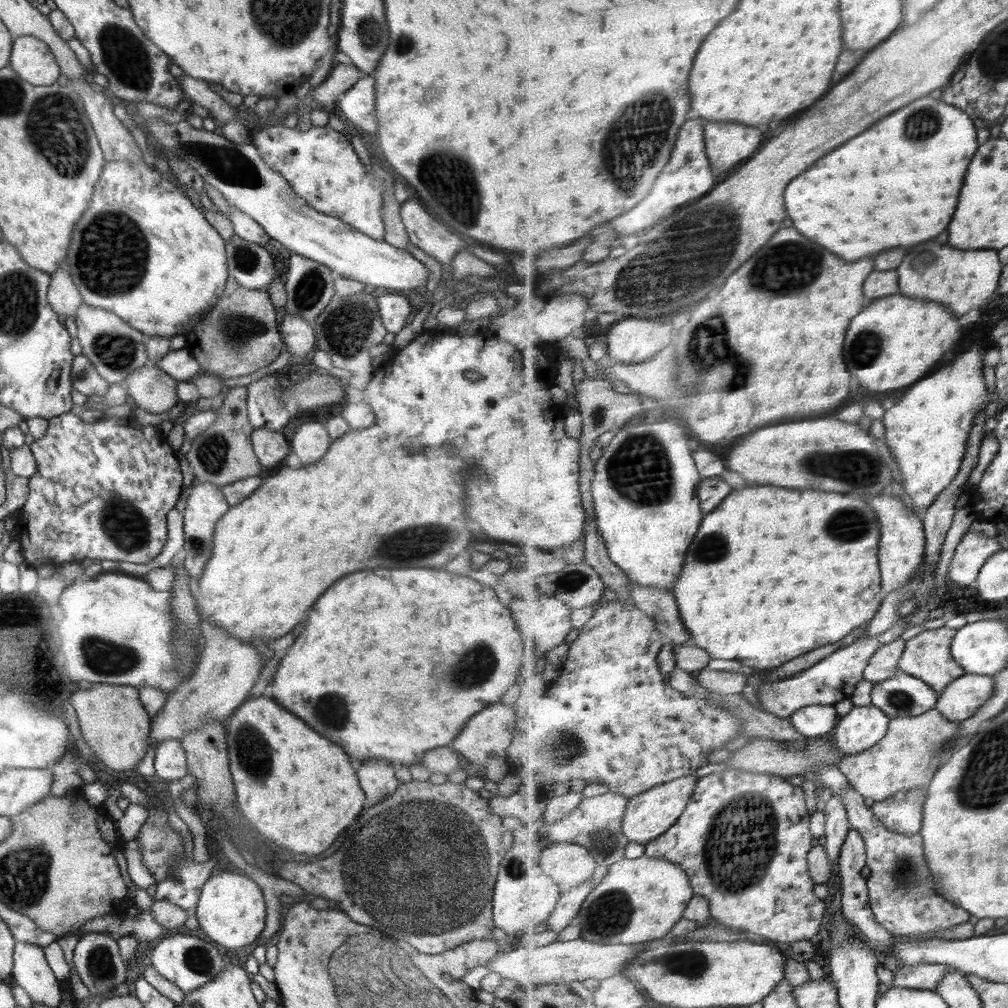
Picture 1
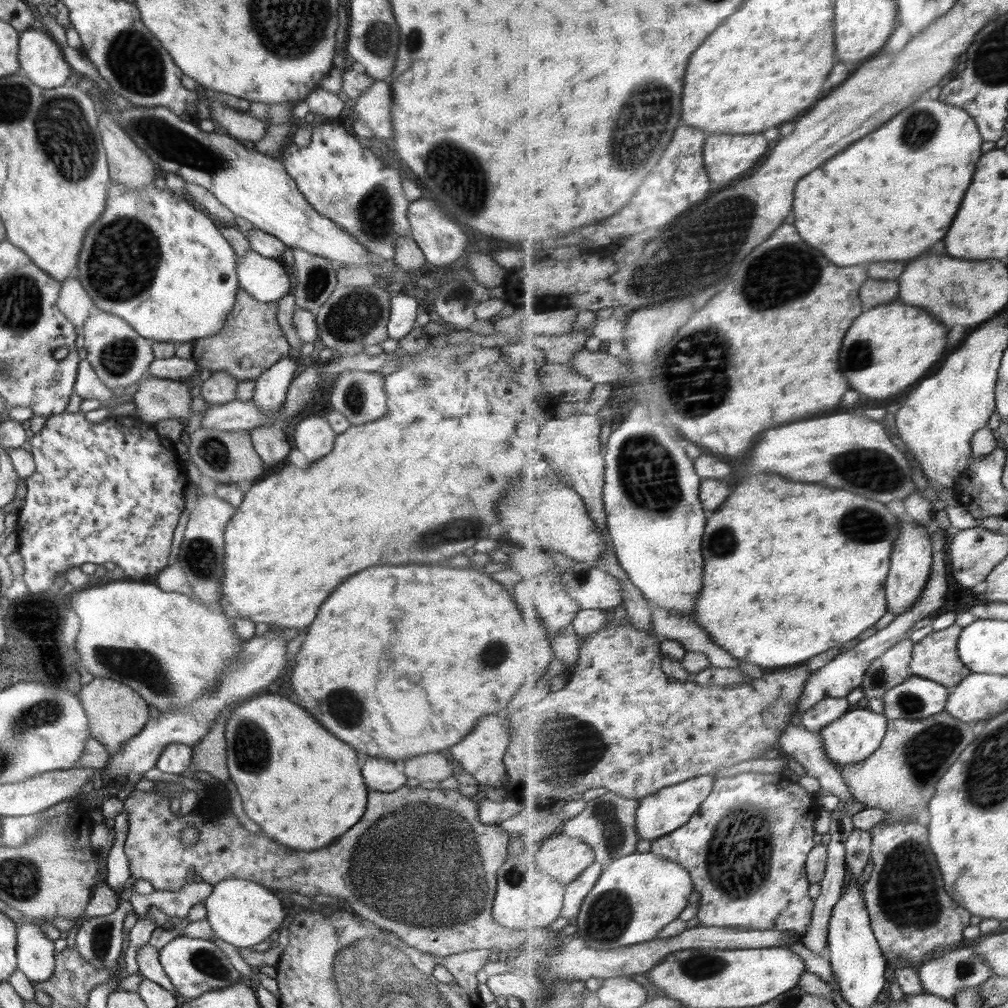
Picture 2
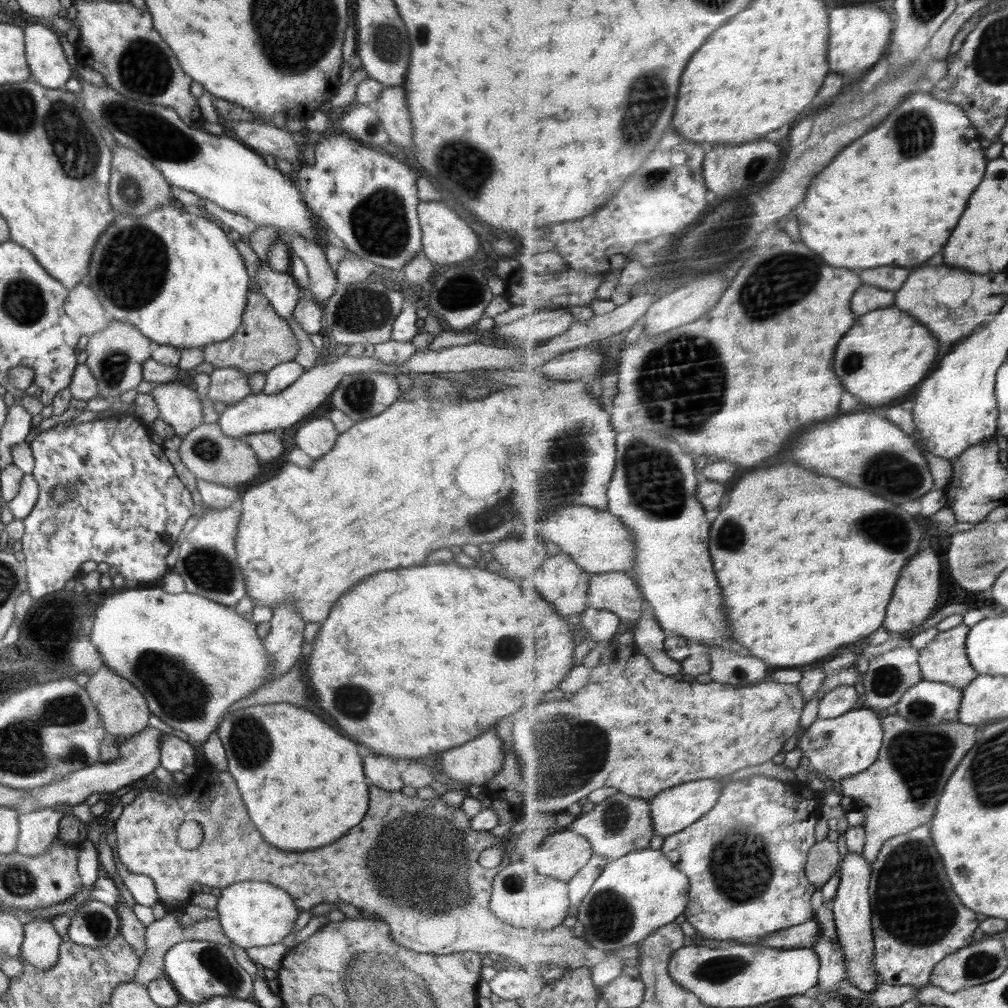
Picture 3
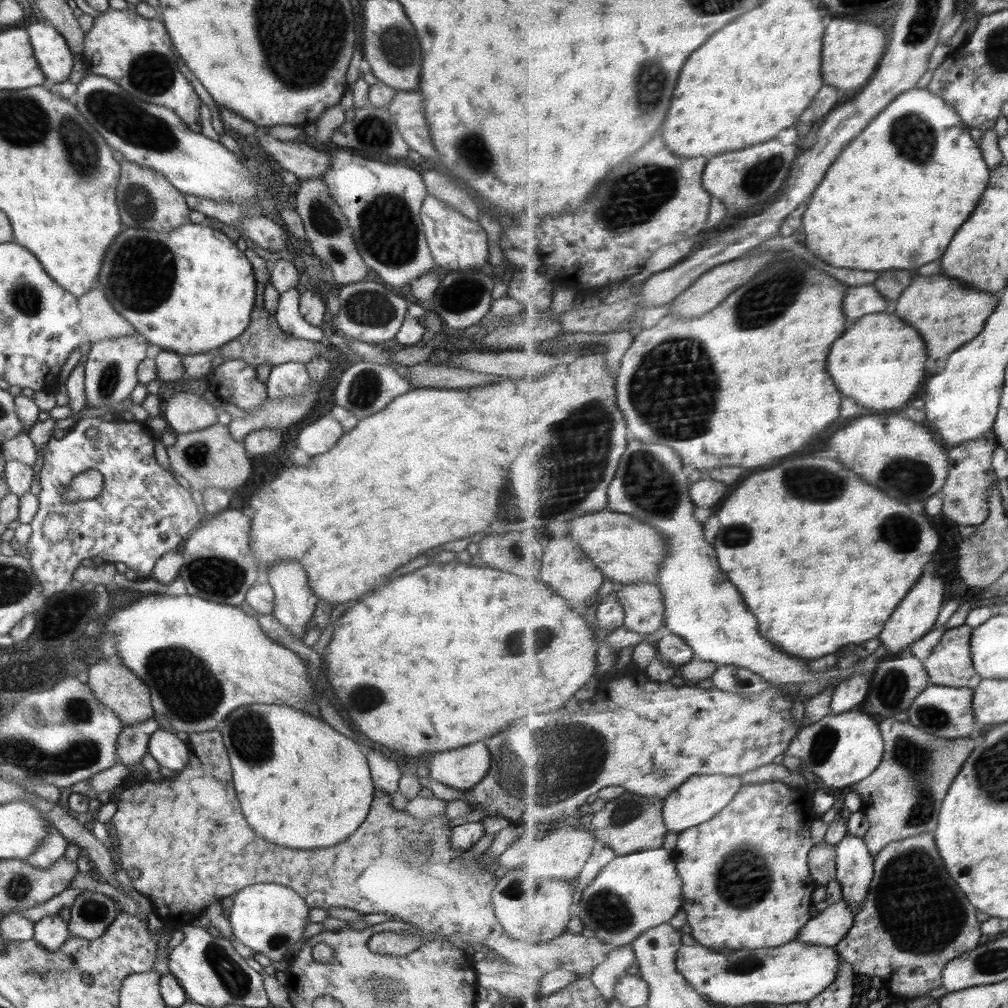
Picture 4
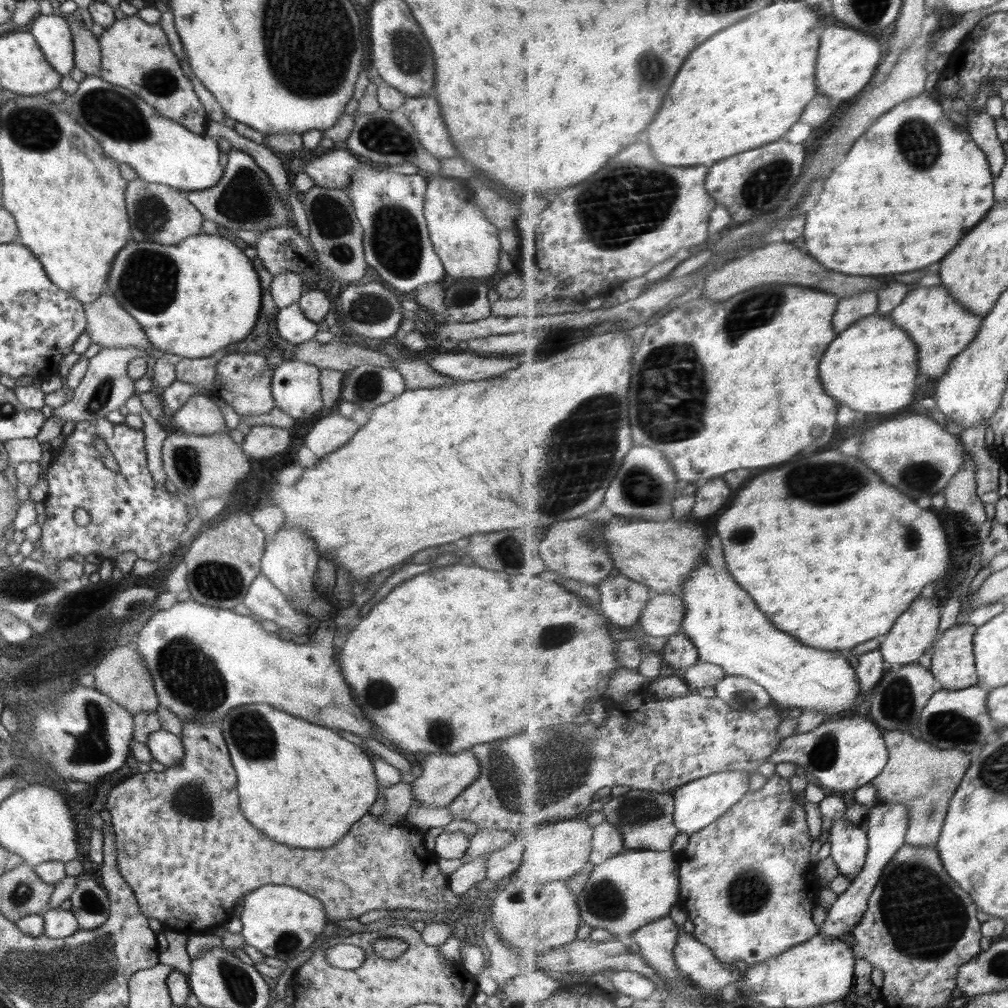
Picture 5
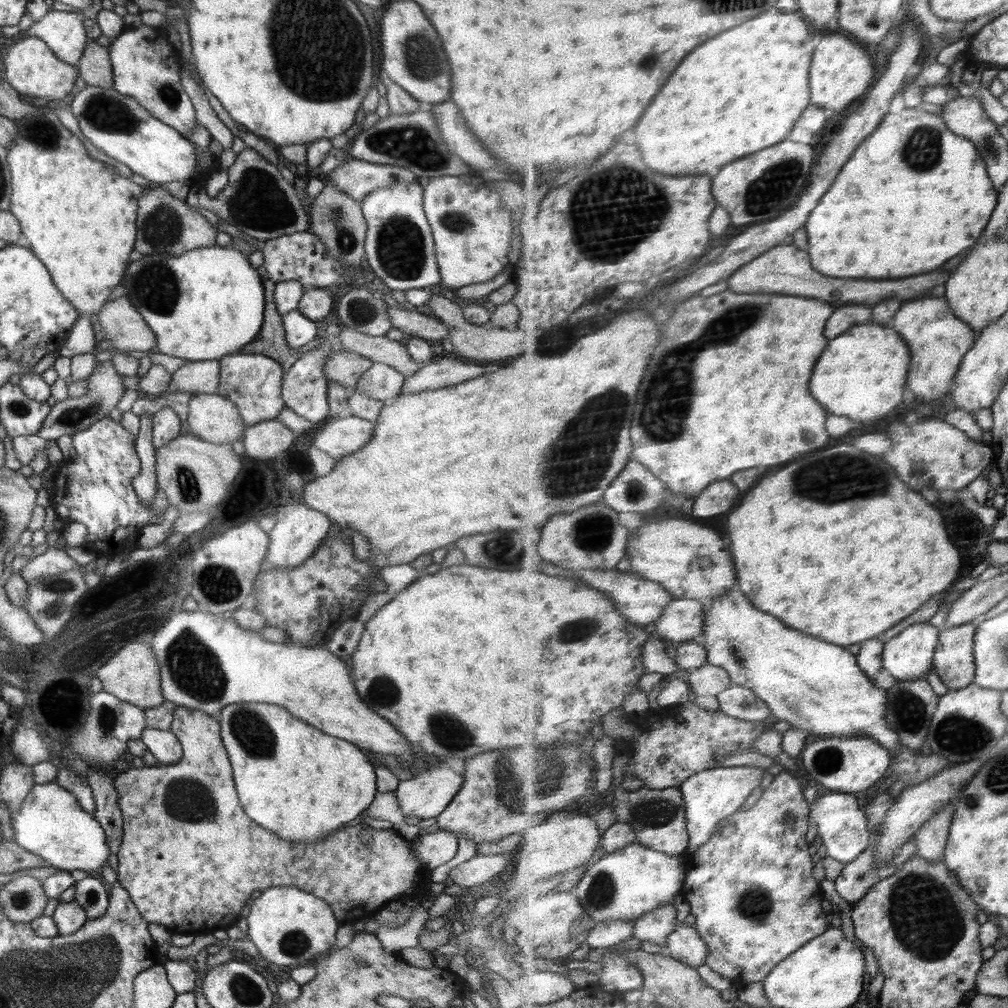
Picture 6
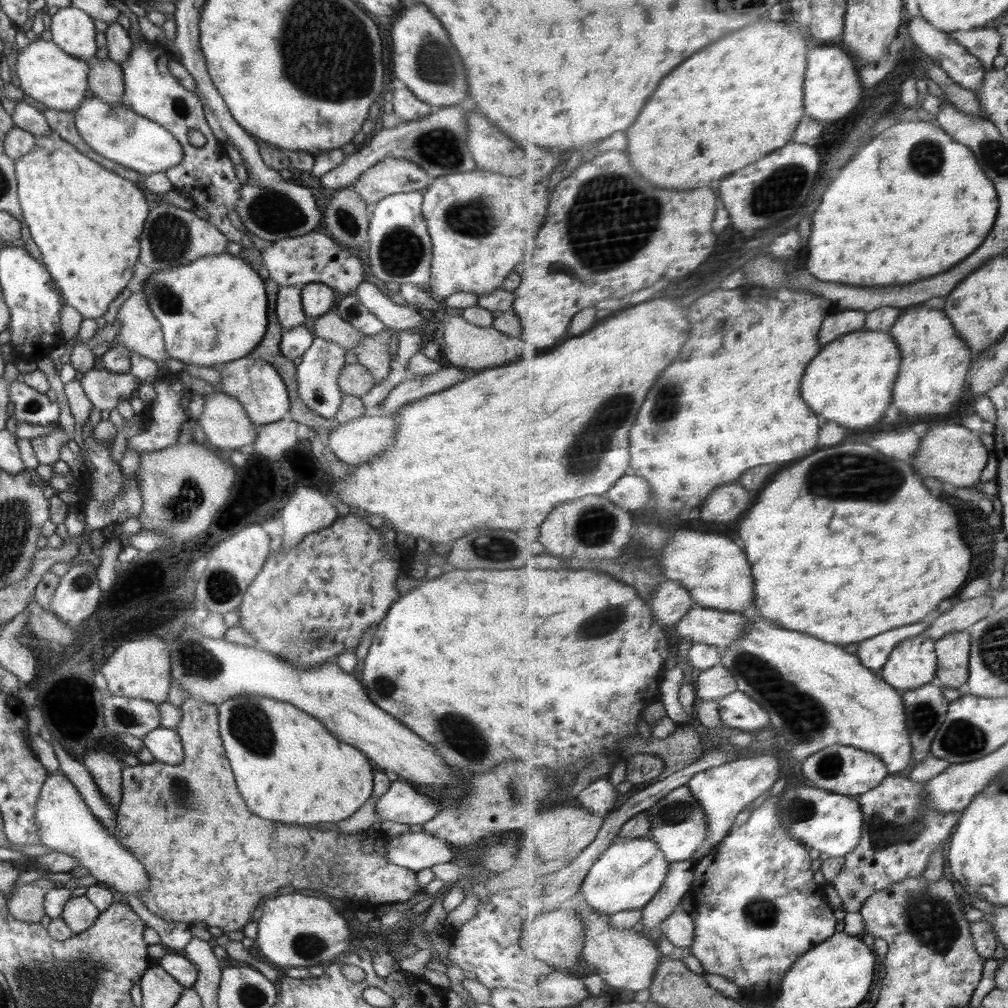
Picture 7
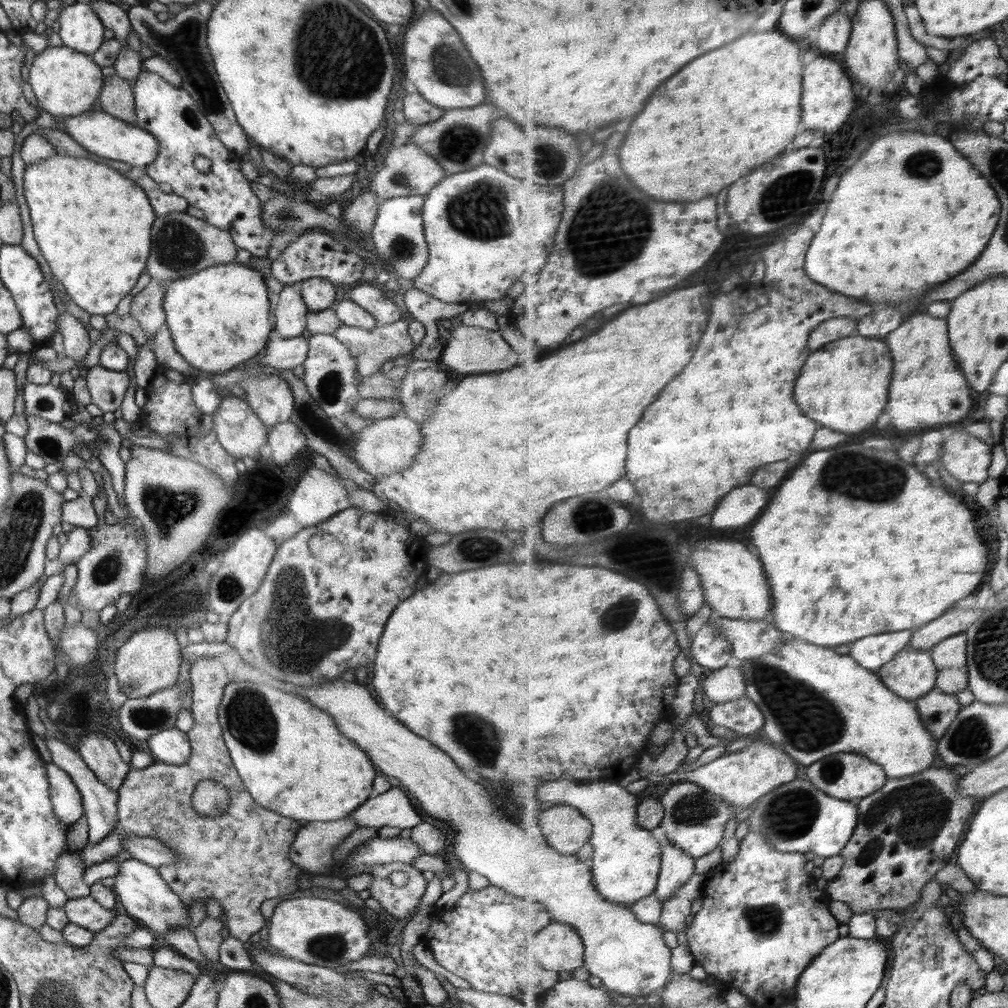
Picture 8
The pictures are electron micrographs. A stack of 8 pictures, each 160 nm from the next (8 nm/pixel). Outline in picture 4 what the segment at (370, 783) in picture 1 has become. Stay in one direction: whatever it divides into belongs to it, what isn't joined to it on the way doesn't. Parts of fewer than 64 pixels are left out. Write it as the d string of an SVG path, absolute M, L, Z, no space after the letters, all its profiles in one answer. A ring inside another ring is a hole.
M360 744L360 750L368 758L370 774L375 788L380 788L380 790L390 794L396 792L401 778L396 762L389 759L387 753L380 754L380 752L372 750L372 748L366 748L364 744Z

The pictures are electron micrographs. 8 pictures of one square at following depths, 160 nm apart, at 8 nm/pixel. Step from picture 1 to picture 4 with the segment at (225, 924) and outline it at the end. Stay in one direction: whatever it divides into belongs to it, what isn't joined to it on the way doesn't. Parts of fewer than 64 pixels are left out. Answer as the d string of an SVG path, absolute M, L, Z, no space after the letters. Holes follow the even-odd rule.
M258 883L245 886L232 896L234 903L229 921L234 936L254 952L260 952L273 962L289 958L303 942L302 933L309 923L306 901L289 886L281 883Z

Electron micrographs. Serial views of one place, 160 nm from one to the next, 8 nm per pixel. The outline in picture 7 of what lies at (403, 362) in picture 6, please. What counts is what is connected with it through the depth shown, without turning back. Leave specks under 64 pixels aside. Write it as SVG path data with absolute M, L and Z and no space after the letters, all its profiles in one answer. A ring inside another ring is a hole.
M330 310L310 321L309 326L316 337L334 341L346 350L354 350L358 345L361 345L361 340L365 337L363 332L356 330L342 320L335 310Z

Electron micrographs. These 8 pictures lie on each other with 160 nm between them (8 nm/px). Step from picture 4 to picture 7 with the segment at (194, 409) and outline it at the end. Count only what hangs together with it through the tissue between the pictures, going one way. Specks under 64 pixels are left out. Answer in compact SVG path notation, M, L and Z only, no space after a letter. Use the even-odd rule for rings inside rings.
M218 389L214 393L204 395L205 405L202 414L197 419L199 426L206 435L206 441L214 448L238 450L250 446L256 440L256 427L249 419L244 407L233 396Z

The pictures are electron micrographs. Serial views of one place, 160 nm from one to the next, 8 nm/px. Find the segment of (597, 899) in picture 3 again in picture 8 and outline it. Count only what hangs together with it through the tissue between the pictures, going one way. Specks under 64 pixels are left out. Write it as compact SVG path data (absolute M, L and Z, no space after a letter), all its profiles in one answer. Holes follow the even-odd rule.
M558 780L540 786L537 798L541 807L557 804L575 806L595 824L591 838L594 880L598 890L609 901L632 908L635 902L657 892L664 849L652 830L643 827L639 821L642 799L636 793L628 792L617 781L579 783Z

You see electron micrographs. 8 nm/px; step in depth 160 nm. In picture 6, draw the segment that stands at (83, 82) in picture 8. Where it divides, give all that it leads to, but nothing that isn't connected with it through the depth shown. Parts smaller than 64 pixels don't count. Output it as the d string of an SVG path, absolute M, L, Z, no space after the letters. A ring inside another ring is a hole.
M21 37L18 42L7 49L3 59L5 64L4 78L20 94L40 97L47 101L58 101L76 91L74 82L79 76L77 67L67 65L66 62L56 57L48 45L38 37Z

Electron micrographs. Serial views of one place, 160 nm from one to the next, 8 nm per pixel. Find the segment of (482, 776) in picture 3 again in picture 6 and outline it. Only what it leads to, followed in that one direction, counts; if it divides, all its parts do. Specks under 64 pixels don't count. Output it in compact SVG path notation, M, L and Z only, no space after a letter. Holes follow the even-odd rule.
M440 758L438 765L422 772L418 777L398 783L395 795L404 816L421 819L437 817L456 796L464 782L464 776L456 774Z

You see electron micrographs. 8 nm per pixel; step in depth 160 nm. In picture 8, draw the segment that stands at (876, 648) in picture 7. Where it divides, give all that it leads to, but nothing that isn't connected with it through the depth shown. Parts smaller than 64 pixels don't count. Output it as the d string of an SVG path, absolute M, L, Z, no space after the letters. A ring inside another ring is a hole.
M916 627L915 629L887 632L885 634L862 638L862 640L854 643L851 656L858 660L858 663L866 669L878 672L886 666L886 664L896 659L896 656L898 656L900 652L910 646L914 634L921 628L922 627Z

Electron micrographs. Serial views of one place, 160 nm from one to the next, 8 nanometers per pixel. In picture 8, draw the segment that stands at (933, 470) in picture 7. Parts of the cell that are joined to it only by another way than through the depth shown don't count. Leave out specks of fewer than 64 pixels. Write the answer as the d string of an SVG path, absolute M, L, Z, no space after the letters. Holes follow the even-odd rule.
M964 431L948 432L943 446L941 462L962 482L984 484L990 480L990 467L994 460L993 444Z

